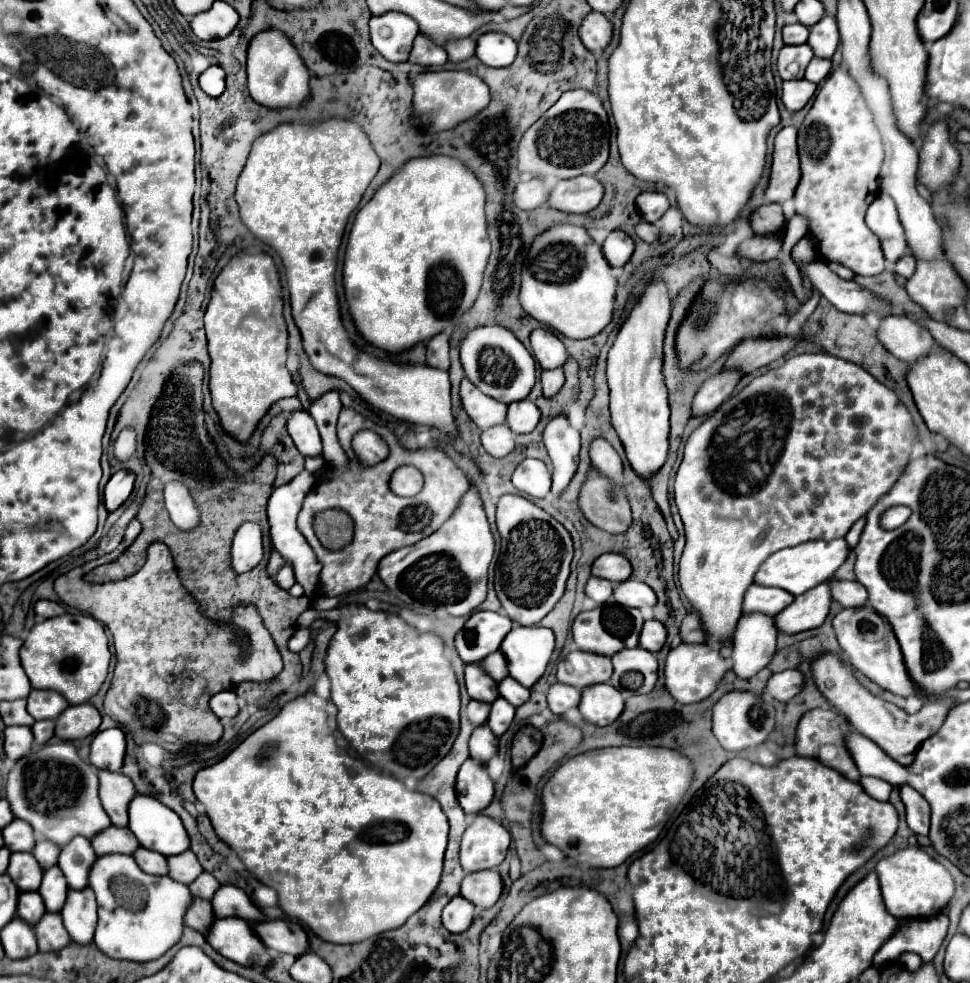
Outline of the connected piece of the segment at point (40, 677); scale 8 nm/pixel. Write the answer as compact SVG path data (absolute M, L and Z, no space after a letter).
M62 614L38 622L20 648L20 662L32 688L56 690L70 704L88 702L102 686L110 666L108 638L100 622L82 614Z

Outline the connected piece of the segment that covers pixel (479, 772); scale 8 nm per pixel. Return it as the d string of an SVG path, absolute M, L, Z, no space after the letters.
M466 760L456 778L458 802L466 814L478 814L494 798L494 784L486 772L486 766L476 764L474 760Z

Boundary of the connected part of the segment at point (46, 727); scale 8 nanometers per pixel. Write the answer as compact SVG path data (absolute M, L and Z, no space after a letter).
M40 720L40 722L34 722L32 734L34 734L36 744L44 746L44 744L54 736L54 720Z

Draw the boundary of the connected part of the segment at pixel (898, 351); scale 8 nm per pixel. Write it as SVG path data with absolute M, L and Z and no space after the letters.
M906 316L884 318L880 322L878 336L888 352L908 364L916 364L934 348L934 338L930 332Z

